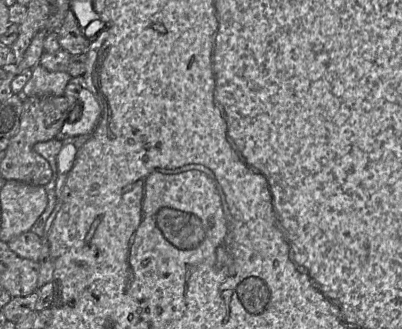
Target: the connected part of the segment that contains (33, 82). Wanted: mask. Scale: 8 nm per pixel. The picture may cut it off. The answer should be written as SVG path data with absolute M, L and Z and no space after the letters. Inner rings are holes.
M37 64L32 68L31 78L23 87L21 94L24 97L62 96L71 78L66 71L53 72Z

